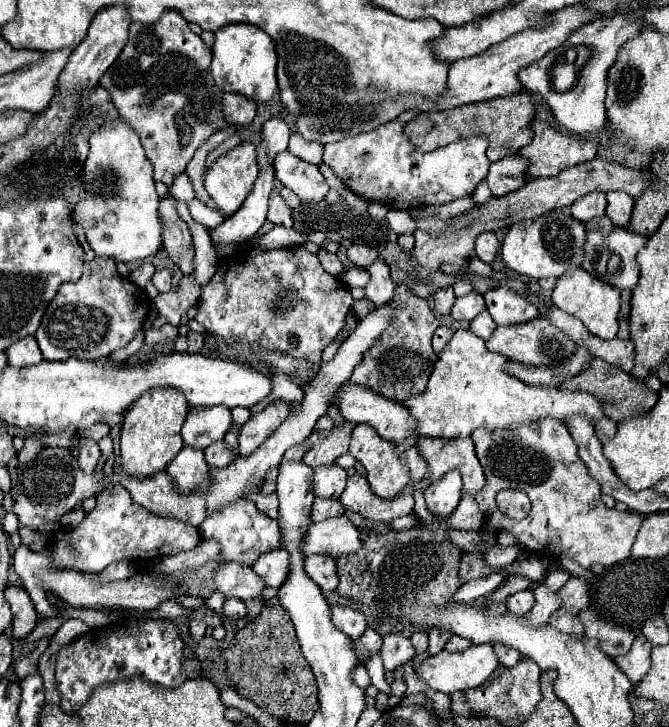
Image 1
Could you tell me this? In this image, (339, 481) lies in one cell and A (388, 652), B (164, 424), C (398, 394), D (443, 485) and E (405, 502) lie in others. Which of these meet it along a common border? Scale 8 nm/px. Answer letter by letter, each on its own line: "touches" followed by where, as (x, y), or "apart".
A: apart
B: apart
C: apart
D: apart
E: touches (345, 487)

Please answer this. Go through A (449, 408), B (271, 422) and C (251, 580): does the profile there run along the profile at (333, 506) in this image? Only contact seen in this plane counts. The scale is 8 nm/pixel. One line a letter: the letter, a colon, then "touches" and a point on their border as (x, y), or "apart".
A: apart
B: apart
C: apart

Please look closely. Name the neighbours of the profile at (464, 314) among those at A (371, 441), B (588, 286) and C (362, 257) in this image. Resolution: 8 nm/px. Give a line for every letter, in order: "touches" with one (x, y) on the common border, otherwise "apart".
A: apart
B: apart
C: apart

